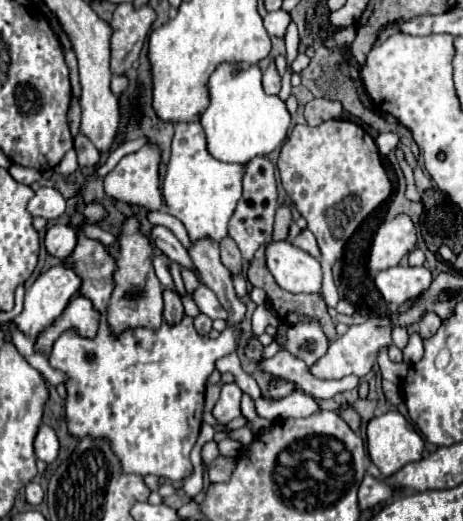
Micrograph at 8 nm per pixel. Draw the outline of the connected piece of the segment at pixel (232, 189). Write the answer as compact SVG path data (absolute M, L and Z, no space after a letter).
M198 121L176 125L162 195L168 213L184 223L190 241L200 241L204 237L220 241L228 235L228 219L242 195L242 171L244 165L218 161L206 151L206 135Z

